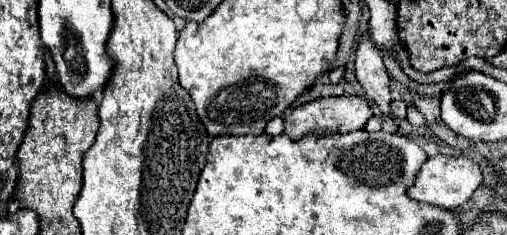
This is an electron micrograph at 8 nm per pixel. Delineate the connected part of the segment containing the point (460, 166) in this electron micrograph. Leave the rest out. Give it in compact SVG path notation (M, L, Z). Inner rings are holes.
M441 155L441 157L429 157L419 173L415 175L413 185L407 189L409 197L419 201L419 203L429 203L429 205L437 205L437 207L445 207L445 209L455 209L459 205L463 205L471 193L479 187L481 183L481 169L465 155L459 157L451 157L451 155Z

